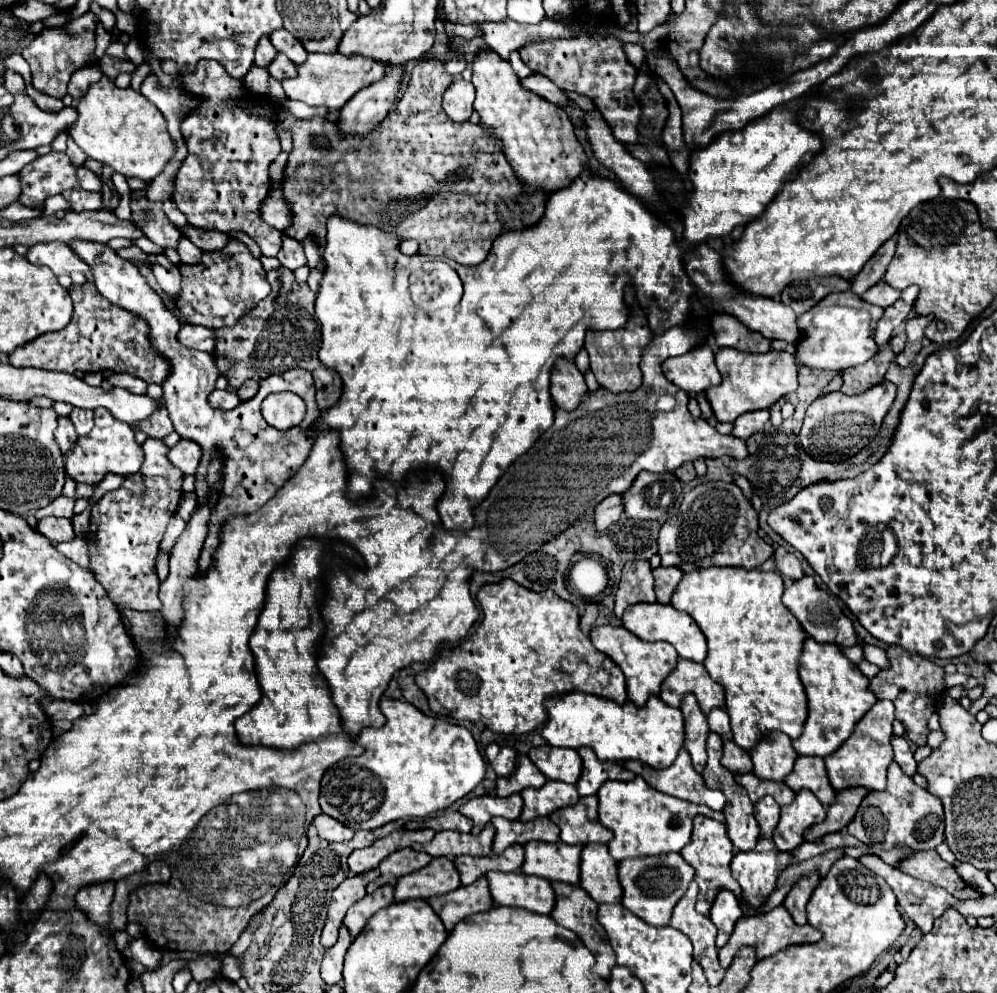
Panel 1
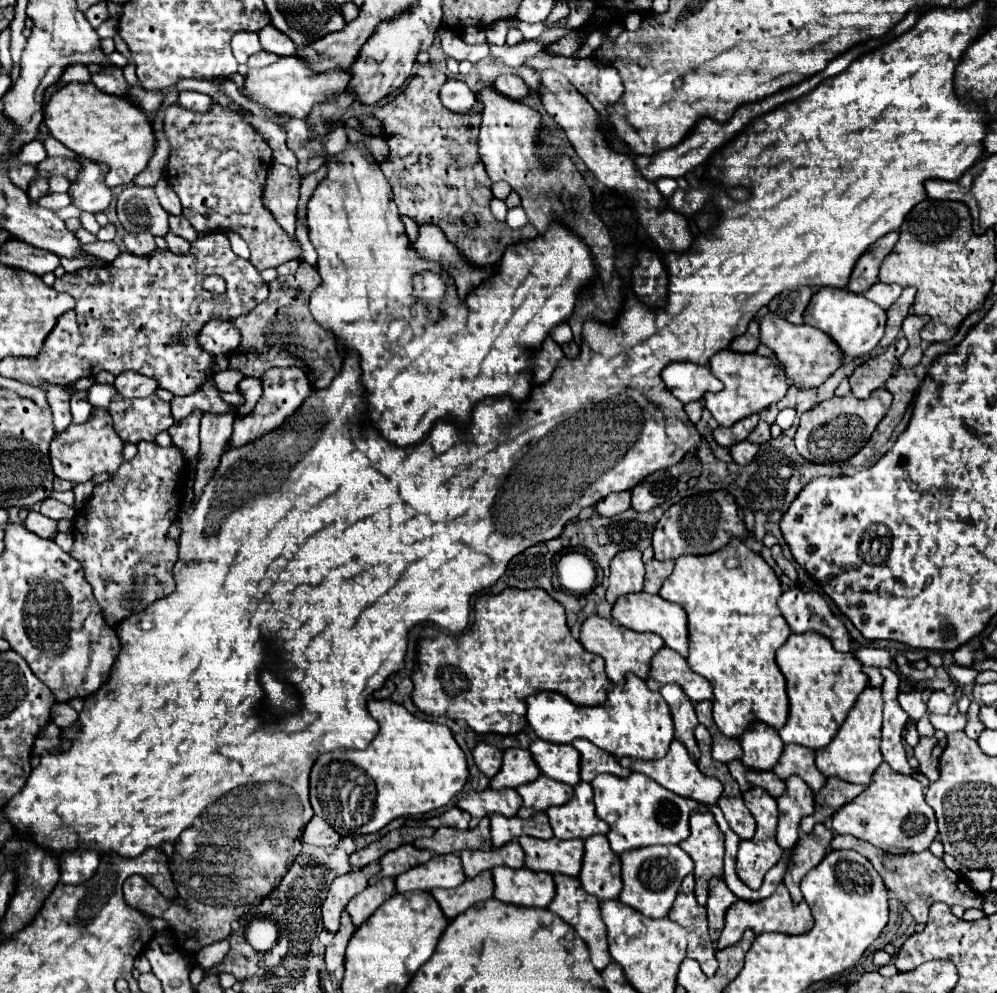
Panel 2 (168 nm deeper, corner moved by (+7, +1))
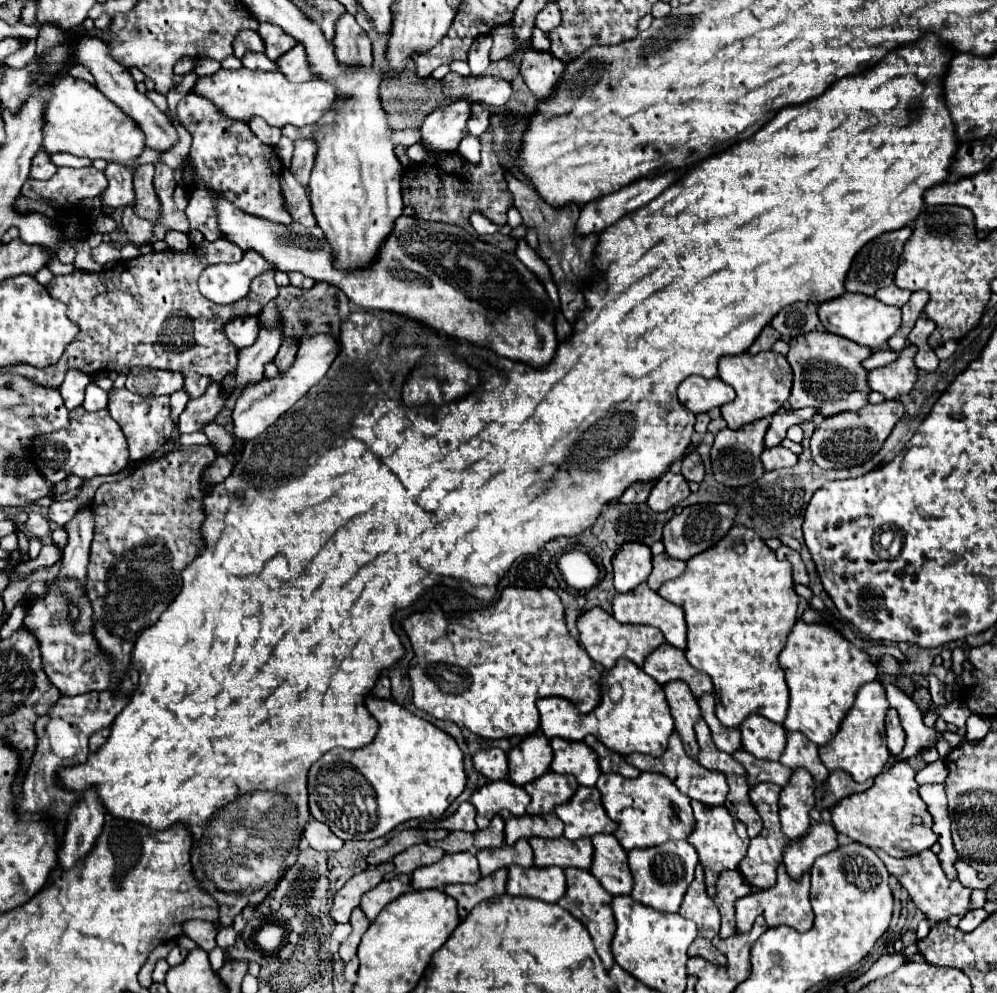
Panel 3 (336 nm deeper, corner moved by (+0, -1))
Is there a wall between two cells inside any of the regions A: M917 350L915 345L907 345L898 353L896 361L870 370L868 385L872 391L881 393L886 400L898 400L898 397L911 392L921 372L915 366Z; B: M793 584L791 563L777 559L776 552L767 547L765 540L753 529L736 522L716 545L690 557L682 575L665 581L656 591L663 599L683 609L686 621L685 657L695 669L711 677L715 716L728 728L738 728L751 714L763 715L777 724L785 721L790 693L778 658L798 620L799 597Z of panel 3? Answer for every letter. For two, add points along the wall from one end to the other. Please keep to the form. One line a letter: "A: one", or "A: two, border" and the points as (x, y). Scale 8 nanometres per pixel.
A: one
B: one

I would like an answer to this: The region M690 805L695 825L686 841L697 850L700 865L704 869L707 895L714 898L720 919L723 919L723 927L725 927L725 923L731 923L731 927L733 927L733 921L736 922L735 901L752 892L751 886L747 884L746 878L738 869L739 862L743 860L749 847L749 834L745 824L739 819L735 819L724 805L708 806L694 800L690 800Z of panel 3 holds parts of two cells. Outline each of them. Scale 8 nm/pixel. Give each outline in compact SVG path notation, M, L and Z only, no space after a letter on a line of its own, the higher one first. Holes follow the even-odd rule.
M690 800L690 805L695 825L693 832L687 837L686 841L697 850L700 865L704 869L707 895L714 898L719 874L724 870L738 868L739 862L743 860L743 856L747 853L750 837L745 824L739 819L735 819L724 805L708 806L694 800Z
M738 868L724 870L719 874L714 902L719 910L720 919L723 919L723 927L725 927L725 923L731 923L731 927L733 927L733 921L736 922L735 901L751 892L751 886L747 884L746 878Z

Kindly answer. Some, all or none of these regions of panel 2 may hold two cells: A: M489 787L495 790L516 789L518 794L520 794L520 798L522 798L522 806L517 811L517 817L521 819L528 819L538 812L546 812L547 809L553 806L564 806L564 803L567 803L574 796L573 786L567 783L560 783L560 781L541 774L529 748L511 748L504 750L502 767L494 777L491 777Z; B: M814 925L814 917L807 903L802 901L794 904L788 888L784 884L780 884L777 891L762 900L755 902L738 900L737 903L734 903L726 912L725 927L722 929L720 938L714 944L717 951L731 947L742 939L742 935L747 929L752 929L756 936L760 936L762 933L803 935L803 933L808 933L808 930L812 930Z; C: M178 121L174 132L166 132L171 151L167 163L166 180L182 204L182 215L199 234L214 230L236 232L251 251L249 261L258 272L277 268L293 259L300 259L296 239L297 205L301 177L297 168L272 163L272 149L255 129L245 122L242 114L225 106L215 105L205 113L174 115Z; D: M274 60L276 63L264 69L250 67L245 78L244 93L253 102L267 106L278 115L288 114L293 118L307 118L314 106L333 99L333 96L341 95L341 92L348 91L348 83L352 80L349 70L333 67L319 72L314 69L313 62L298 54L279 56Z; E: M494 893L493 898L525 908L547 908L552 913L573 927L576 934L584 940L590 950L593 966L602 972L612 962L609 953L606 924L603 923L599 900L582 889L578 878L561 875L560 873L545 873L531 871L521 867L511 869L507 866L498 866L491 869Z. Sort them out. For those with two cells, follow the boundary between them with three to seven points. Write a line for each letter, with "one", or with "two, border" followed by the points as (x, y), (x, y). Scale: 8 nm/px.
A: two, border (541, 774), (530, 782), (521, 784), (516, 789)
B: one
C: two, border (272, 163), (268, 167), (262, 187), (262, 203), (285, 234), (296, 243)
D: one
E: two, border (553, 874), (554, 896), (547, 904), (547, 908)

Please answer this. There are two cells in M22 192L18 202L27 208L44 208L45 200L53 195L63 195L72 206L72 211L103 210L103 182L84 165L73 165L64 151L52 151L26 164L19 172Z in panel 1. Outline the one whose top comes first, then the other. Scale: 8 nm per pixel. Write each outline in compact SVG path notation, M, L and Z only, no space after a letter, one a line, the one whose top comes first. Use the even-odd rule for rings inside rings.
M52 151L40 156L34 162L26 164L19 172L22 192L18 202L27 208L44 208L45 200L53 195L63 194L66 190L83 188L83 190L97 192L102 190L103 182L96 174L84 165L73 165L64 151Z
M83 188L66 190L63 192L63 198L68 200L72 206L72 211L98 211L103 210L103 194L101 191L91 192Z

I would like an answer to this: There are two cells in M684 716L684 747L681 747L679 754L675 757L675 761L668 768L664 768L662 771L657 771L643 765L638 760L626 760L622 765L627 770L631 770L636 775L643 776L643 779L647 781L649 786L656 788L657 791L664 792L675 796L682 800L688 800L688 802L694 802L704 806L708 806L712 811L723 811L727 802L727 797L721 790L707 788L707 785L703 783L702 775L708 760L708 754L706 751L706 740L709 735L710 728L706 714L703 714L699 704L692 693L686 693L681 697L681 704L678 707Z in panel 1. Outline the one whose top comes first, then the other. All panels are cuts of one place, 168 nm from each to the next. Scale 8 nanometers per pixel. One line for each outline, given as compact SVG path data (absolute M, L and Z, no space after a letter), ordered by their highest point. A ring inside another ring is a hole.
M692 693L681 697L678 707L684 716L684 748L689 751L692 764L697 773L702 773L708 760L706 740L710 728L706 714L703 714L699 704Z
M681 747L673 764L662 771L647 767L638 760L626 760L622 765L634 774L643 776L649 786L664 794L708 806L712 811L723 811L725 808L727 797L724 792L707 788L702 775L693 767L689 751L684 747Z

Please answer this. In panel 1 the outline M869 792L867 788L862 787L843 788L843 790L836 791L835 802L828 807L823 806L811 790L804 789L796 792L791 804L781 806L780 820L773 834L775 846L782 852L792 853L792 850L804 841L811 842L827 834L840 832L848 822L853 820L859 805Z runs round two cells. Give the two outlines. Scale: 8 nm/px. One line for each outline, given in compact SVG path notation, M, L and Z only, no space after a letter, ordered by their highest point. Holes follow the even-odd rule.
M862 787L843 788L836 791L835 802L826 807L825 820L806 829L804 841L811 842L827 834L840 832L848 822L853 820L859 805L869 792L867 788Z
M811 790L796 792L791 804L781 806L780 820L773 834L775 846L782 852L792 853L793 849L803 844L806 829L825 818L826 806Z

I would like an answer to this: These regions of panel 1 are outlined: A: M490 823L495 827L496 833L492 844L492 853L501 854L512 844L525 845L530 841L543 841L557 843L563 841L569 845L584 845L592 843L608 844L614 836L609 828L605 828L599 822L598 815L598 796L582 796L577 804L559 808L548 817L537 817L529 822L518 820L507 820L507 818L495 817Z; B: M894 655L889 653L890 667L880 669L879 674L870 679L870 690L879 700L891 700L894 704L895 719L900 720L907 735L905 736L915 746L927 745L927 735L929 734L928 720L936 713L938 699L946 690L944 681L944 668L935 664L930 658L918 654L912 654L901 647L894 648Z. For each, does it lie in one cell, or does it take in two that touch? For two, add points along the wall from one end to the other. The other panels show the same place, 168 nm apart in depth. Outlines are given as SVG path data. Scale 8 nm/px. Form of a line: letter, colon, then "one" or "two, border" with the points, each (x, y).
A: two, border (547, 817), (558, 827), (560, 840)
B: one

